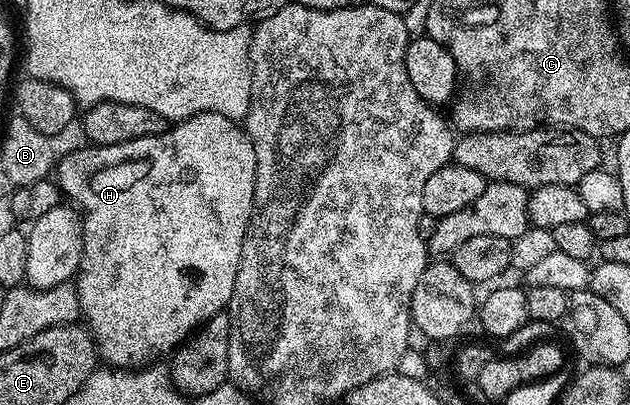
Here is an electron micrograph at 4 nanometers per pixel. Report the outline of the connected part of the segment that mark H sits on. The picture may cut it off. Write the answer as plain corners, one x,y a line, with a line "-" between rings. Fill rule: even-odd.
203,112
188,120
173,123
165,127
163,132
153,136
134,138
130,142
84,147
88,148
76,148
65,156
63,153
54,168
54,176
59,183
61,193
79,209
84,217
84,253
80,259
80,270
74,277
74,287
80,302
80,314
88,331
96,338
96,350
99,359
105,365
129,370
152,366
163,361
160,359
164,355
167,357
176,352
189,339
190,334
195,333
208,319
225,311
228,307
238,274
244,236
248,233
248,222
252,219
254,207
256,159
252,139
237,121
222,118
222,114

